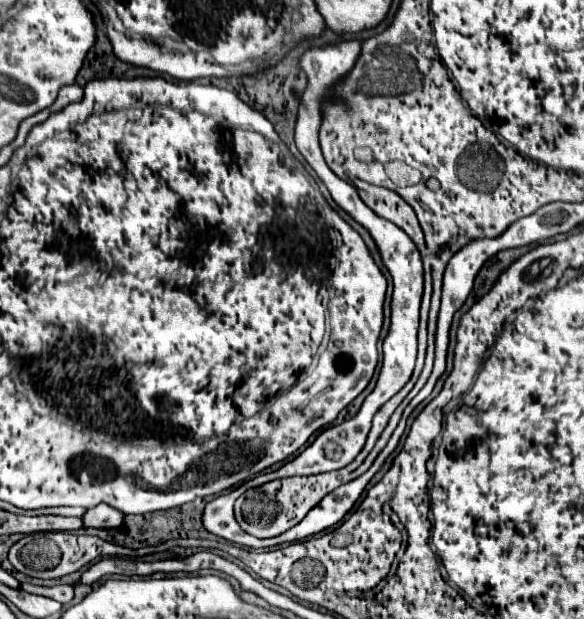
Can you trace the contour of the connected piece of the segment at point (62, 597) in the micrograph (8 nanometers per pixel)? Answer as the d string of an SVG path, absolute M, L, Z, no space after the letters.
M21 583L21 589L25 589L27 593L35 593L35 595L43 595L43 597L51 597L59 603L69 603L73 599L73 587L71 585L55 585L55 587L39 587L39 585L31 585L31 583Z

